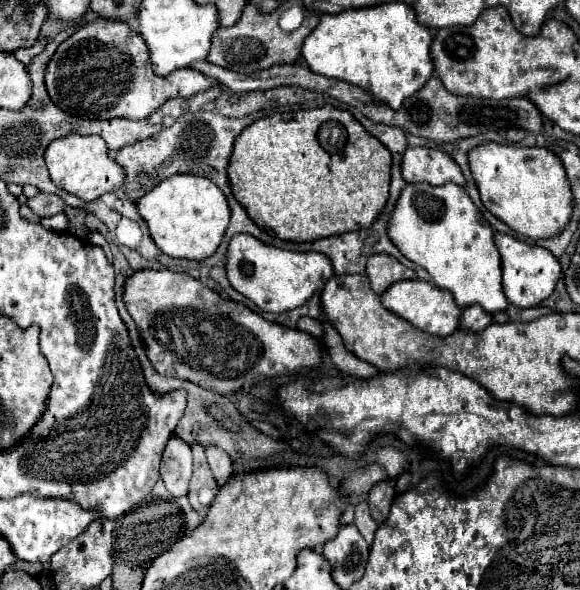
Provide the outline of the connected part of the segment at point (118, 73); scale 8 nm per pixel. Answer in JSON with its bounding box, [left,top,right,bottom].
[45,18,225,120]

